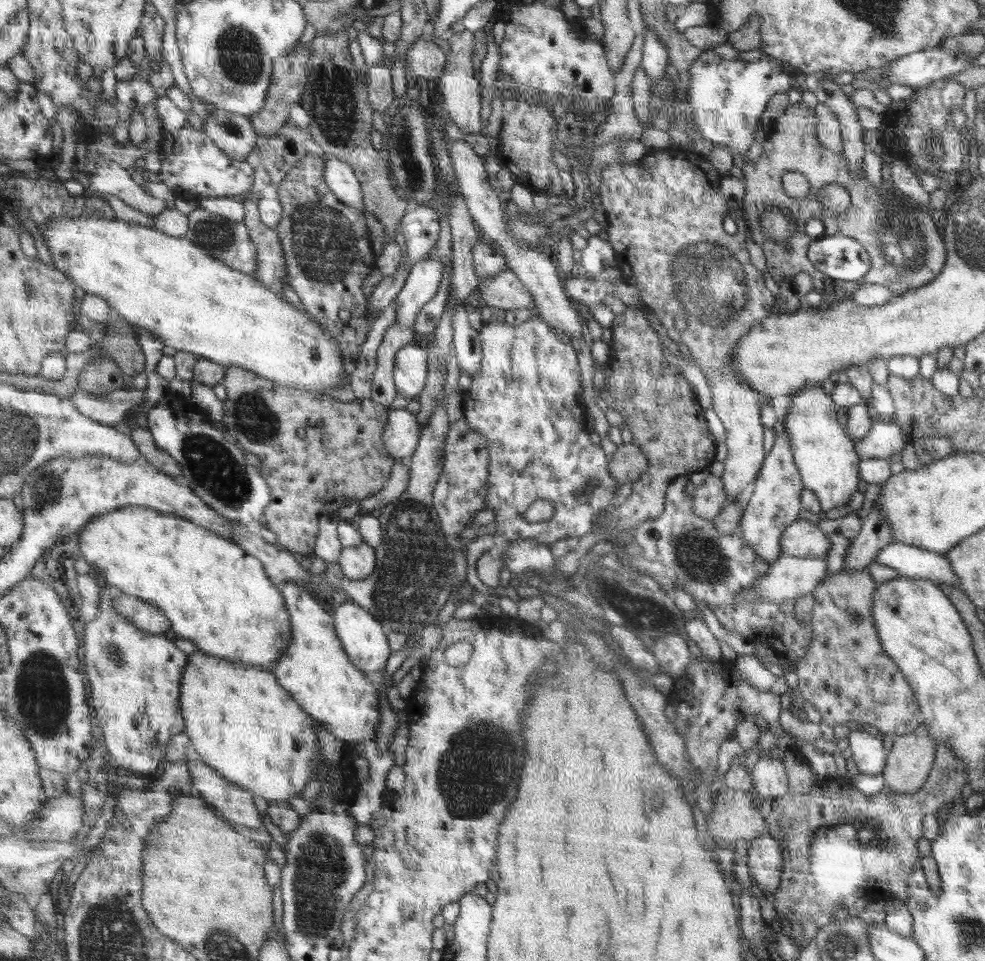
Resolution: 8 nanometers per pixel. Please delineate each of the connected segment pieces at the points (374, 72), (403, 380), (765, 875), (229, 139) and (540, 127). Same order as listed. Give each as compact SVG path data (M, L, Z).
M380 62L367 70L369 87L369 100L374 104L374 110L378 116L384 116L388 106L396 104L392 85L392 71Z
M415 342L396 353L393 380L396 392L402 397L418 397L429 376L429 350Z
M769 832L752 839L747 851L746 862L748 863L748 874L754 879L759 888L770 898L776 894L781 884L782 875L782 852L778 840Z
M215 108L208 116L204 131L221 146L231 158L246 160L256 150L256 131L249 118L224 108Z
M504 100L504 116L499 133L496 158L515 172L518 182L533 191L544 190L562 197L562 180L552 162L552 140L556 136L556 120L544 107L520 100Z

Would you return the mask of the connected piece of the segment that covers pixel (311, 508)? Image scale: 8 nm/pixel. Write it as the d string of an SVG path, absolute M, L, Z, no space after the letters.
M242 366L229 367L225 383L228 388L228 399L224 401L228 432L248 453L260 459L258 470L272 494L272 500L260 517L260 524L277 534L280 548L303 561L315 548L320 516L335 516L346 500L369 498L380 492L388 481L390 469L396 462L384 442L389 410L371 398L341 402L330 395L280 386Z

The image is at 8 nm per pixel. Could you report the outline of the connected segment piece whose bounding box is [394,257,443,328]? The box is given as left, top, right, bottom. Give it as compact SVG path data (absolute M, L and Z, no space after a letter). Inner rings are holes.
M438 259L416 262L408 273L402 290L396 296L396 325L414 328L416 313L436 296L442 280L443 263Z

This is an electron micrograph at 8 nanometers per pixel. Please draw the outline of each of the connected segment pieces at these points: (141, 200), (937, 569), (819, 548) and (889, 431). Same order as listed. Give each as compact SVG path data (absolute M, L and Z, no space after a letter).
M98 158L95 165L97 171L90 179L90 188L94 191L119 196L130 206L152 216L162 214L168 209L166 200L148 194L142 185L136 183L128 169L122 168L118 162Z
M891 540L876 553L874 563L894 568L901 577L917 577L932 582L944 582L960 588L960 580L952 571L946 554L932 552L904 542Z
M798 519L786 527L781 538L781 546L784 555L826 558L830 540L819 525Z
M876 419L870 433L858 442L857 450L863 460L889 459L895 453L902 453L907 443L907 437L895 421L884 422Z

